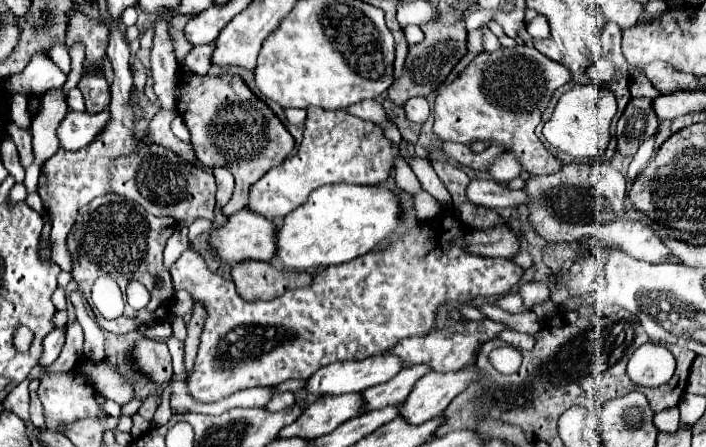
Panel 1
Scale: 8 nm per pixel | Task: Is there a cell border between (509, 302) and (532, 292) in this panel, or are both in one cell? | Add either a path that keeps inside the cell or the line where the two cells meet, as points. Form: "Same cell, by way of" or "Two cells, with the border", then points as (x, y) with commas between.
Two cells, with the border (517, 289), (519, 295), (521, 295), (521, 297), (523, 298), (526, 307), (526, 312)

